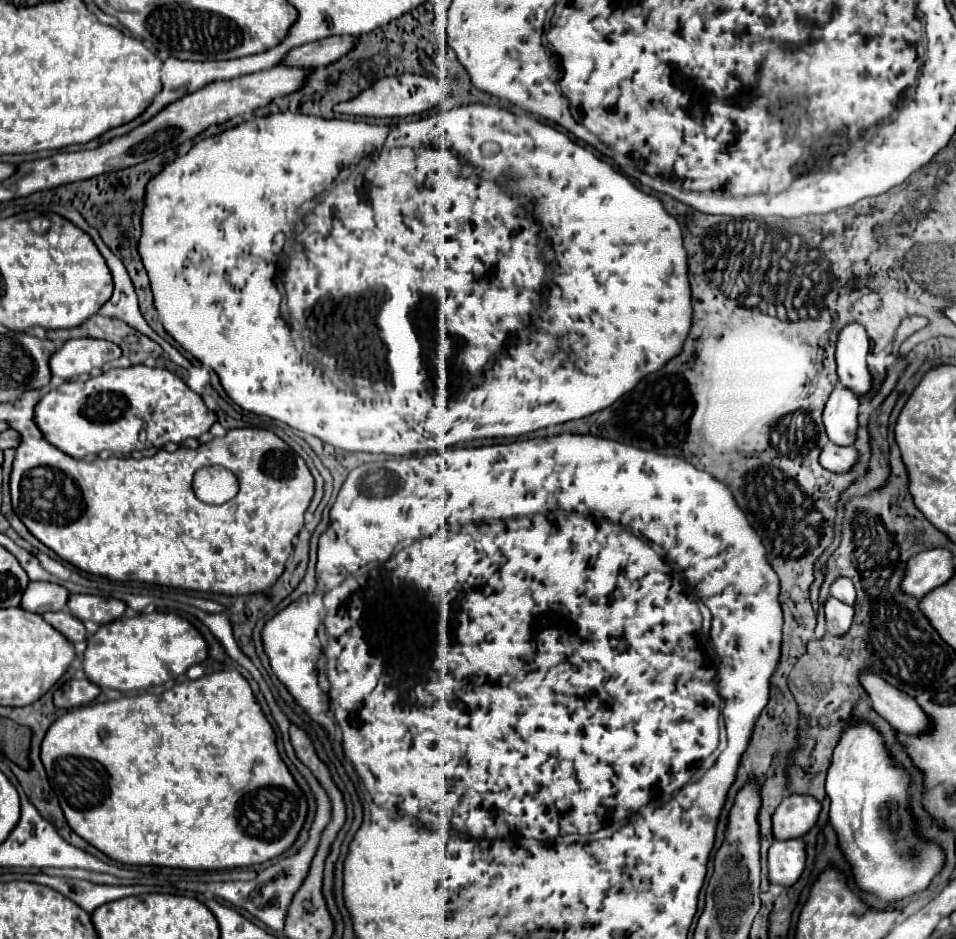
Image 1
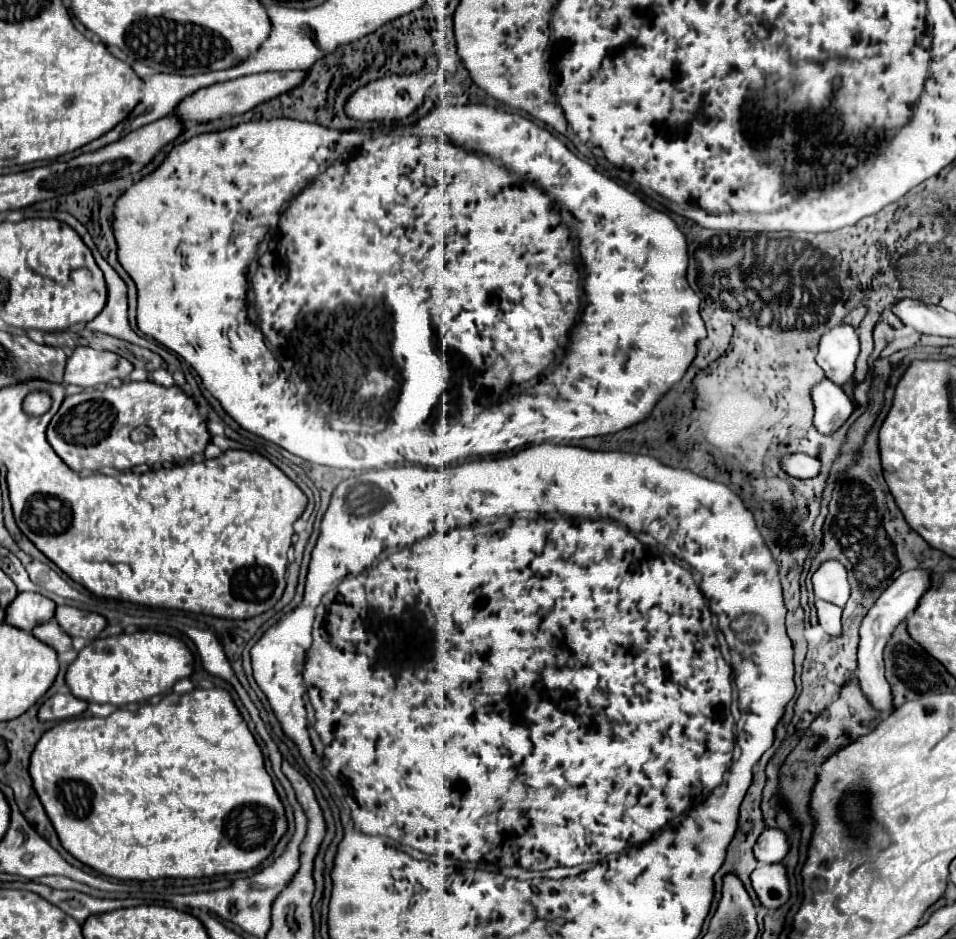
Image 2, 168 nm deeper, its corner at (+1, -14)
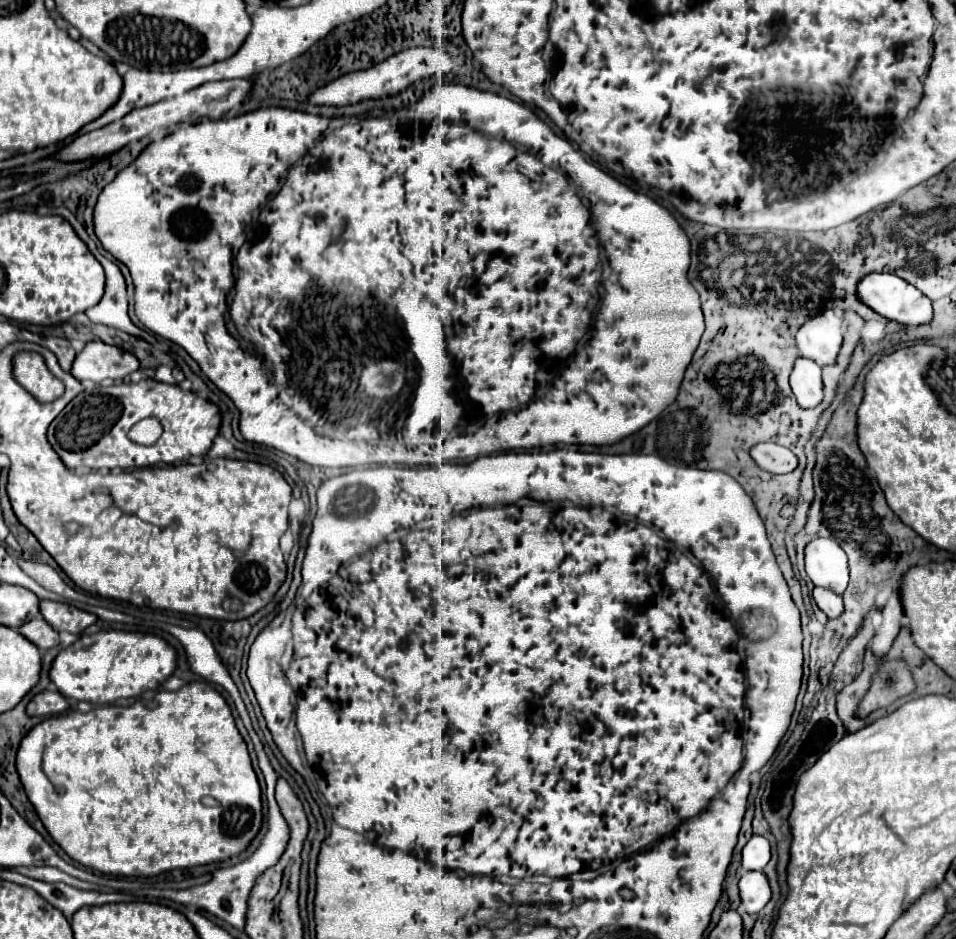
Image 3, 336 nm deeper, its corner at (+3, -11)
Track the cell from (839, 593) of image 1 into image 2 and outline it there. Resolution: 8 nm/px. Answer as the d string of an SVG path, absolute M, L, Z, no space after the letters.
M827 559L813 573L813 589L817 599L825 599L839 607L845 607L851 587L847 581L847 569L835 559Z

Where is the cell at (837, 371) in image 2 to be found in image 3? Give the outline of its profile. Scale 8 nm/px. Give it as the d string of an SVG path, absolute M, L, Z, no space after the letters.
M825 310L821 316L811 318L797 332L799 354L819 366L837 364L841 344L841 316L835 310Z

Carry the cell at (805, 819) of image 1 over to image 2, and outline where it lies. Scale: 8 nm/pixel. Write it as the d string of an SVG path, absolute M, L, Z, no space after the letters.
M765 829L753 847L753 855L759 863L781 863L789 851L787 835L779 829Z

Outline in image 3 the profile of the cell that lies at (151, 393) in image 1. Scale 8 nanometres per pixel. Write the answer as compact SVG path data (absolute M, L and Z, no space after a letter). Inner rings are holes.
M105 378L103 382L95 383L98 386L93 390L83 390L65 406L47 432L49 444L71 470L79 466L99 470L184 462L191 456L205 456L219 432L221 416L217 406L195 396L193 392L181 390L177 384L163 384L151 378L127 383L124 378ZM149 416L161 422L163 434L153 446L139 446L127 438L127 432L133 424Z

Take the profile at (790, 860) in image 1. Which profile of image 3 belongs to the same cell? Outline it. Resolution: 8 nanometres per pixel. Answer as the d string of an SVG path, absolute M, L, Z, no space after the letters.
M745 872L739 880L741 900L749 914L757 916L771 900L771 886L765 872Z

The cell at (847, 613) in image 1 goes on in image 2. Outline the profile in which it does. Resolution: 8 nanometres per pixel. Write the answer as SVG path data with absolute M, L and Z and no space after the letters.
M821 599L815 601L815 607L817 607L817 615L819 615L821 627L823 627L829 635L837 637L837 635L841 633L841 611L843 611L843 609L837 607L837 605L833 605L833 603L821 601Z

